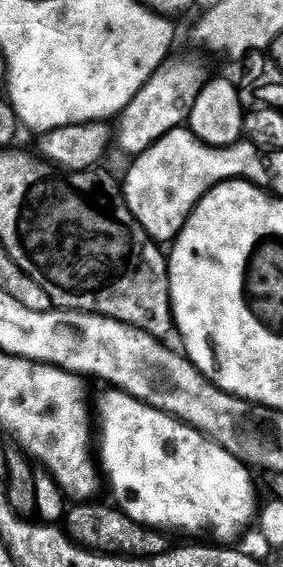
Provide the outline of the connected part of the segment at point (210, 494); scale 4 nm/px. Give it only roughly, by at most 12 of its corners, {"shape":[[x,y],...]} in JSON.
{"shape":[[112,388],[98,458],[115,505],[161,532],[232,541],[249,467]]}

